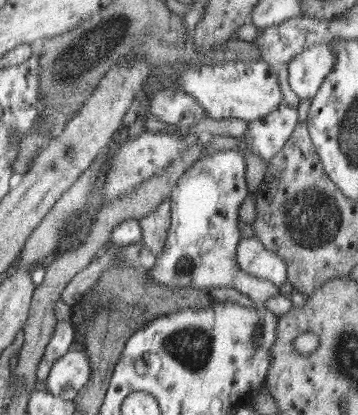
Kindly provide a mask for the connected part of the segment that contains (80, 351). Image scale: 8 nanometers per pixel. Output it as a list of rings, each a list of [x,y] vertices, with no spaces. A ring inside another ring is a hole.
[[[74,342],[68,353],[55,361],[46,379],[46,390],[48,392],[62,399],[74,399],[82,389],[89,385],[92,372],[90,372],[90,363],[85,349],[85,345]]]

